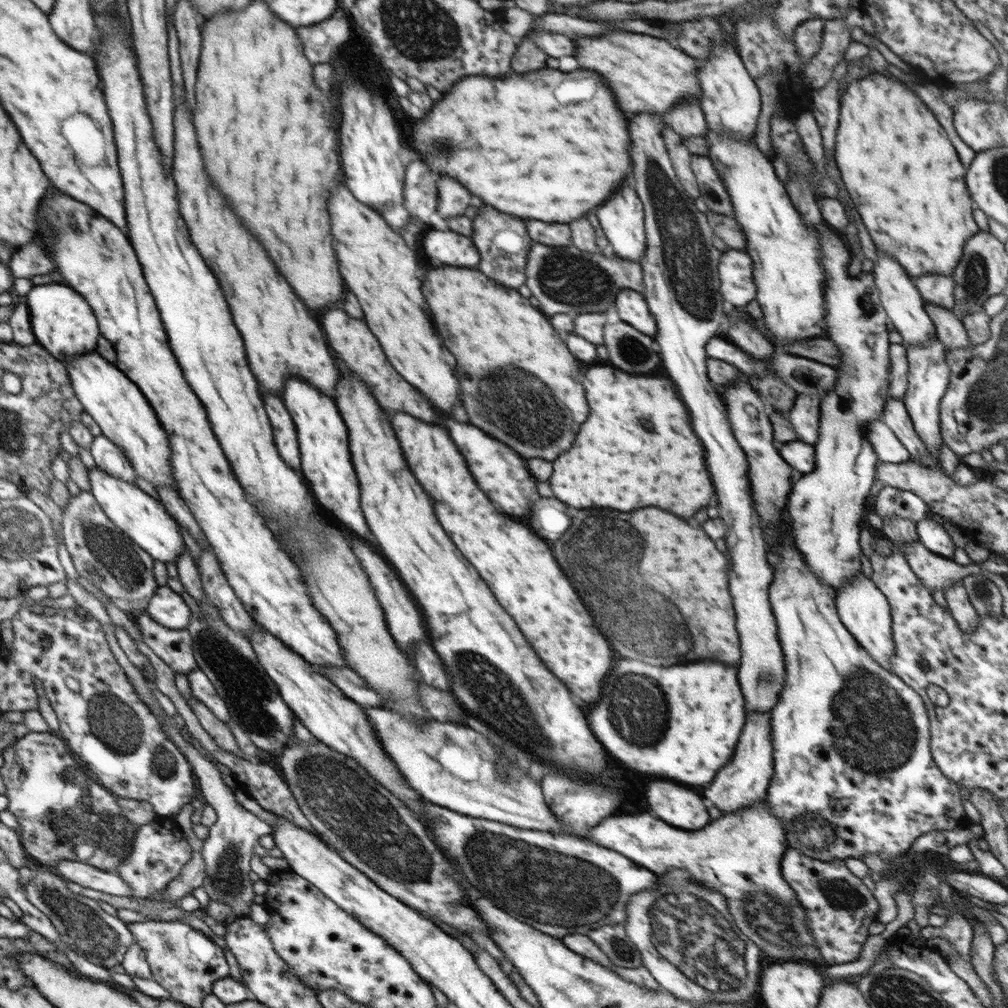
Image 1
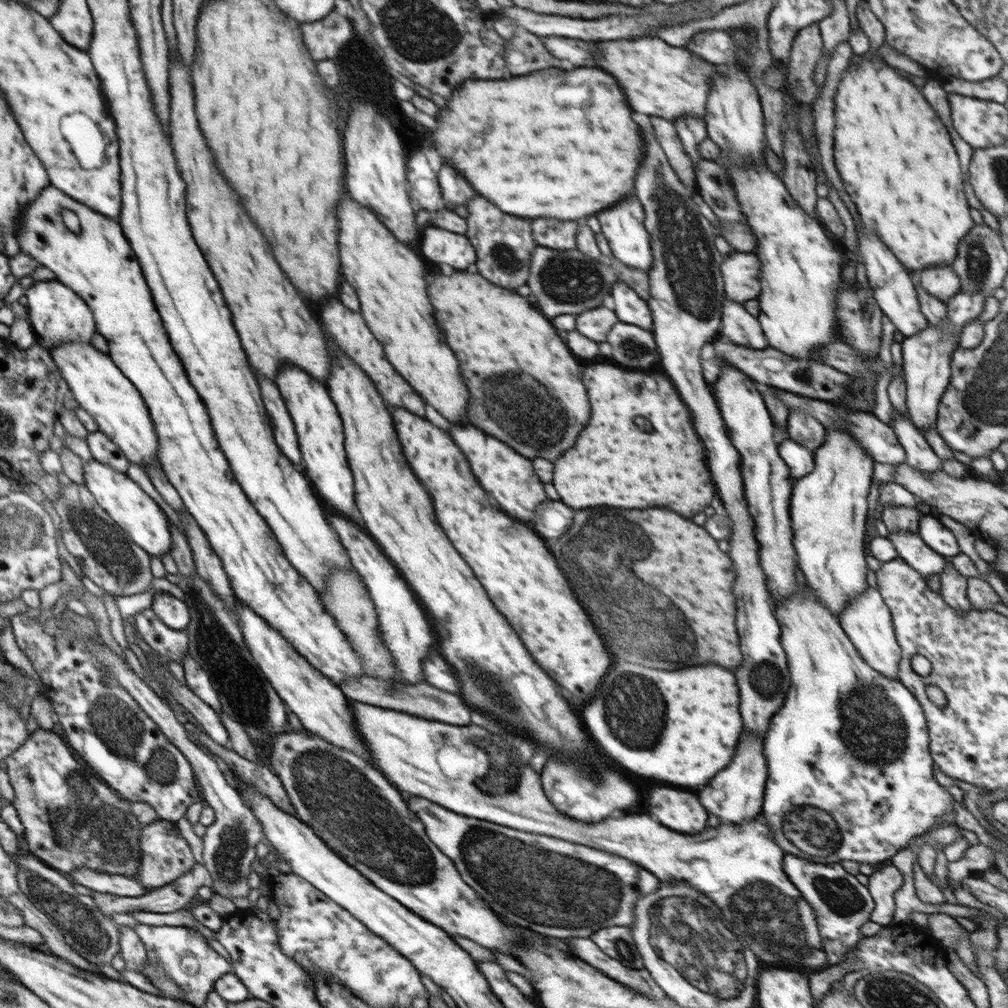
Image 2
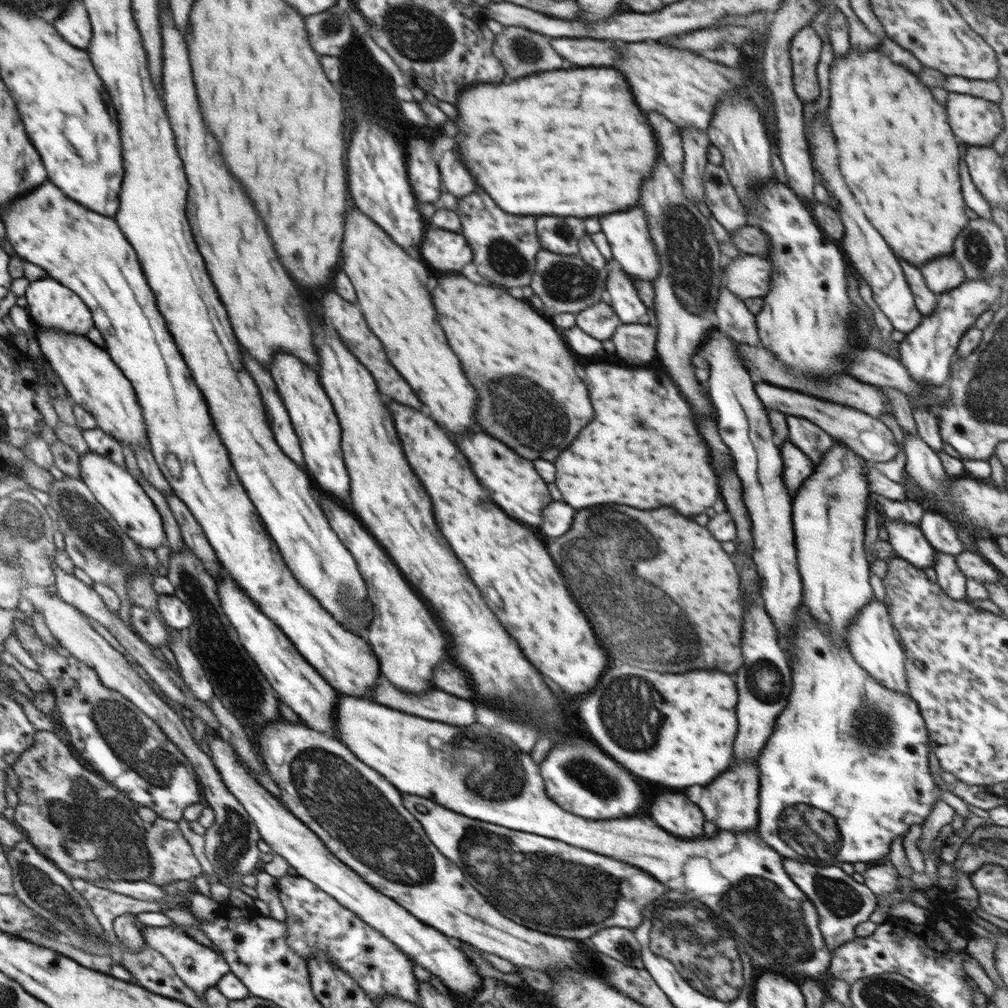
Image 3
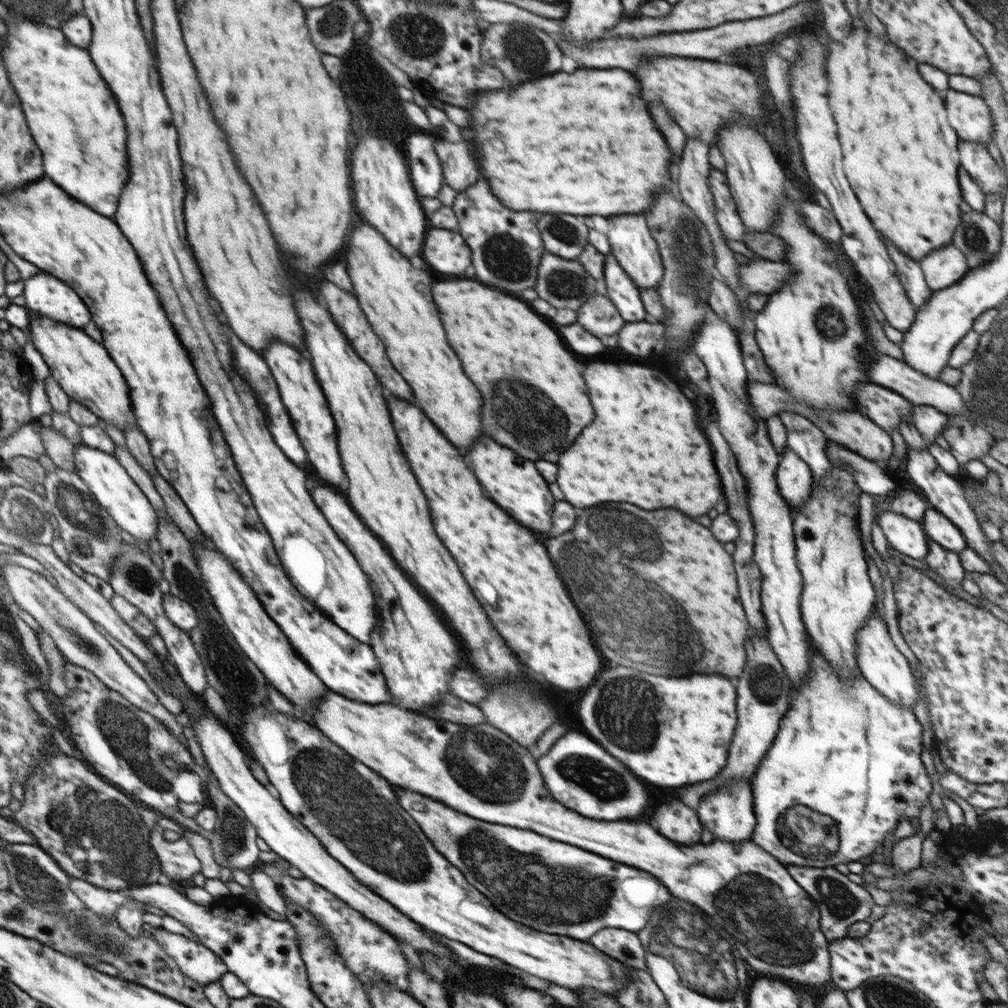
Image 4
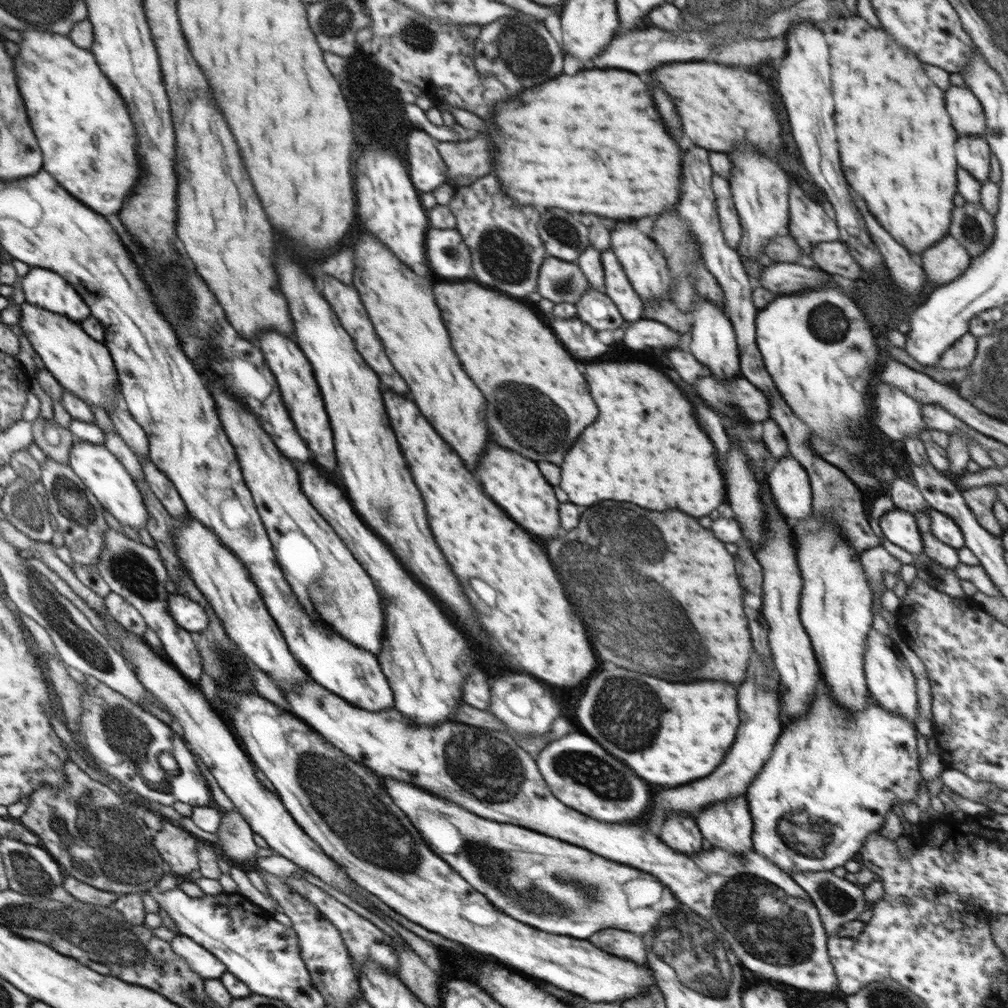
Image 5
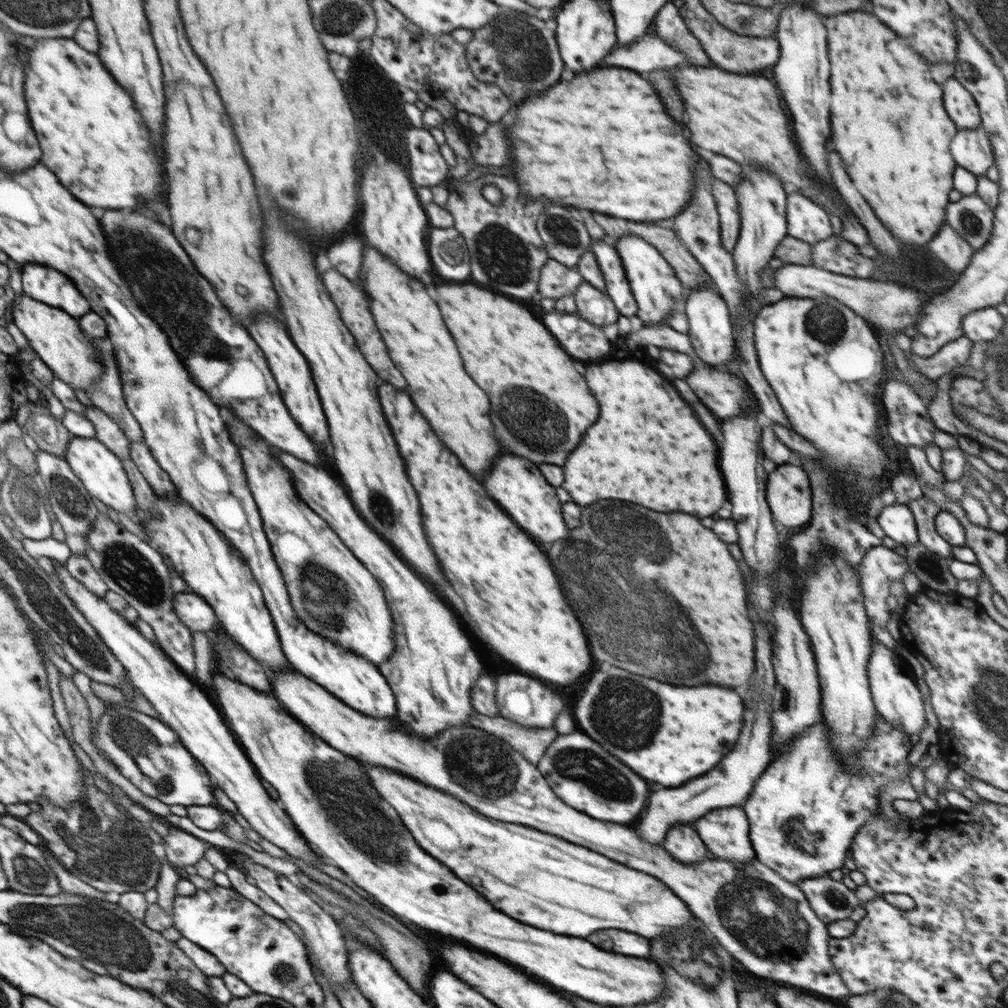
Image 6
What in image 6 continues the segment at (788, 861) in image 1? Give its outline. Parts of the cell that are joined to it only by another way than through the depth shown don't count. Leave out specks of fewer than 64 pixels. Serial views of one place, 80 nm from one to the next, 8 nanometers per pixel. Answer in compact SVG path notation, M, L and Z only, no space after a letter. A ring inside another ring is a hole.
M828 875L798 880L797 885L806 895L812 910L826 924L850 918L854 908L863 905L854 889Z

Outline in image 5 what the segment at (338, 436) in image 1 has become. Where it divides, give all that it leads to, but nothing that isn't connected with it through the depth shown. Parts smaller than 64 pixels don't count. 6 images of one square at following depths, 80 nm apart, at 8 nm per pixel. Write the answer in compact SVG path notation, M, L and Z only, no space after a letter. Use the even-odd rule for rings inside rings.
M278 332L260 334L260 350L262 350L266 364L277 380L281 399L288 409L298 434L304 438L304 442L314 454L311 463L316 462L324 470L334 470L337 460L334 458L335 446L332 427L310 361L298 348L296 342L284 338Z

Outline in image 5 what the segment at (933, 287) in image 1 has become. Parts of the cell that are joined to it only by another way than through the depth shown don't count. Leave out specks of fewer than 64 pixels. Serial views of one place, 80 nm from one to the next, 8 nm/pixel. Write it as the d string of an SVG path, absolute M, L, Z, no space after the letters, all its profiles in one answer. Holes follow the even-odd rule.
M952 236L942 238L936 246L927 248L922 260L928 281L948 284L961 276L971 263L968 251Z

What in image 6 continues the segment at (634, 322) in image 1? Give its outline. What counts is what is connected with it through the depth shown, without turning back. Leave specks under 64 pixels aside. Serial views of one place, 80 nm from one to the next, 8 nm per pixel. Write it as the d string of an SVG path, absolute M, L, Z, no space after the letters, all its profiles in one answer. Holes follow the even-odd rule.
M592 240L590 250L596 255L596 260L605 278L606 293L615 304L619 314L626 317L634 316L638 305L615 246L605 243L605 240Z

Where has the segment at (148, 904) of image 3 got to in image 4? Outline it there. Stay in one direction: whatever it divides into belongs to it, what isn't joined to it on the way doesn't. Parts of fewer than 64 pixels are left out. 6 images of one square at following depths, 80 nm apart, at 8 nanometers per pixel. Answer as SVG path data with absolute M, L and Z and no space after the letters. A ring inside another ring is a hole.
M73 878L70 890L79 896L86 908L100 916L114 917L116 911L124 906L131 897L121 891L109 891L82 879Z

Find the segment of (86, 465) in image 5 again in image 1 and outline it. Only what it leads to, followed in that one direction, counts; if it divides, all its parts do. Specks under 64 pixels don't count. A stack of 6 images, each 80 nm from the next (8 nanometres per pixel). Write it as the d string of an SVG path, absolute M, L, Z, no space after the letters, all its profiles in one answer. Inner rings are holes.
M96 466L88 470L88 480L90 480L89 492L106 517L150 557L164 563L176 563L179 560L178 555L187 550L182 534L178 530L178 523L166 511L161 501L155 500L138 486L116 479Z

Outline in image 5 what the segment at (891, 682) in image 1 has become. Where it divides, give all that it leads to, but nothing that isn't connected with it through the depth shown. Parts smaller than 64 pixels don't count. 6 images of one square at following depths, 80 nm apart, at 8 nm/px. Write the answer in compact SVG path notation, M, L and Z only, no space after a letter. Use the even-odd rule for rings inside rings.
M821 672L820 677L809 711L785 724L774 751L746 794L754 823L754 850L788 875L796 871L832 871L836 866L844 866L848 860L856 859L865 840L884 826L886 814L912 802L917 798L918 786L926 784L918 769L916 725L883 709L870 692L867 705L861 711L847 711L831 697L829 684Z

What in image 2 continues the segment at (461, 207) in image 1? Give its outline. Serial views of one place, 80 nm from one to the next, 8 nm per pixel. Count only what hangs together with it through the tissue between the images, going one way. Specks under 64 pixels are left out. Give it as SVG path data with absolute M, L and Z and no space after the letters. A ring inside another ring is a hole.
M442 166L438 172L438 182L440 182L440 190L446 206L450 210L454 210L456 206L466 206L476 192L472 190L472 186L468 186L468 182L450 166Z

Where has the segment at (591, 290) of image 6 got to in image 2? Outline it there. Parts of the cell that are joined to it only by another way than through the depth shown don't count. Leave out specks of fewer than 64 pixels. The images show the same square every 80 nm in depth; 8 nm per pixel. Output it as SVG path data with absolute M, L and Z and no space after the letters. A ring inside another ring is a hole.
M603 305L600 308L594 308L594 310L581 312L578 318L575 317L576 330L594 342L604 342L608 330L618 321L617 314Z

